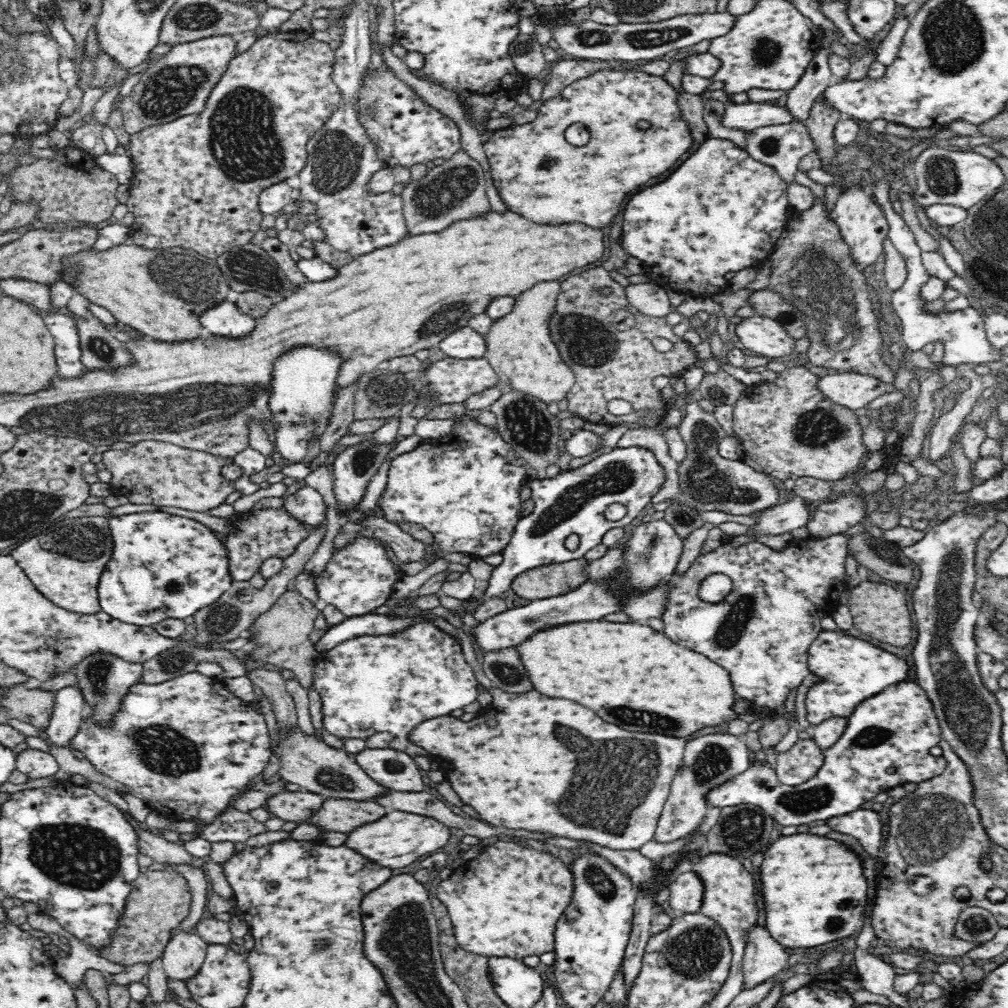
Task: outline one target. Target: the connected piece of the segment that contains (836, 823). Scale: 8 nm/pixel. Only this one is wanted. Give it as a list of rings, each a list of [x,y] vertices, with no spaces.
[[[860,808],[855,811],[830,818],[824,825],[832,832],[856,838],[864,848],[864,852],[874,860],[874,866],[878,866],[878,850],[882,846],[881,816],[872,809]]]

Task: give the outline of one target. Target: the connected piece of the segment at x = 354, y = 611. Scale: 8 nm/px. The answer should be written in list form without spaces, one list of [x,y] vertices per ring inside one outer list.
[[[356,537],[335,548],[326,566],[313,577],[319,602],[331,604],[348,619],[370,614],[384,606],[394,592],[394,584],[403,575],[400,565],[392,563],[383,541],[374,537]]]

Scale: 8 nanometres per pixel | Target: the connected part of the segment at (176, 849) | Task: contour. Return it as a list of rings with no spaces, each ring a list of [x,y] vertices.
[[[122,812],[128,823],[136,831],[138,837],[138,850],[142,851],[145,855],[152,857],[155,862],[160,863],[174,863],[174,864],[200,864],[192,855],[178,843],[166,841],[163,837],[154,834],[149,829],[142,828],[137,819],[131,815],[130,812]]]

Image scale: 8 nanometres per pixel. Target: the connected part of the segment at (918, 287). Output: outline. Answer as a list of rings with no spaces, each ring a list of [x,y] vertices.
[[[885,177],[880,182],[874,182],[870,190],[874,193],[874,199],[883,207],[885,218],[889,225],[887,234],[888,240],[896,247],[902,258],[905,260],[905,266],[908,270],[906,282],[891,292],[890,307],[896,312],[902,321],[901,333],[906,345],[910,347],[910,352],[919,351],[927,344],[941,344],[944,349],[943,362],[948,365],[972,364],[984,361],[994,361],[1000,358],[1000,351],[994,351],[985,335],[985,326],[980,315],[970,307],[962,310],[946,310],[939,312],[930,312],[926,310],[928,301],[920,295],[924,291],[925,285],[930,278],[928,272],[924,269],[921,249],[917,246],[914,230],[904,222],[903,218],[898,216],[892,209],[892,203],[888,200],[890,177]]]

